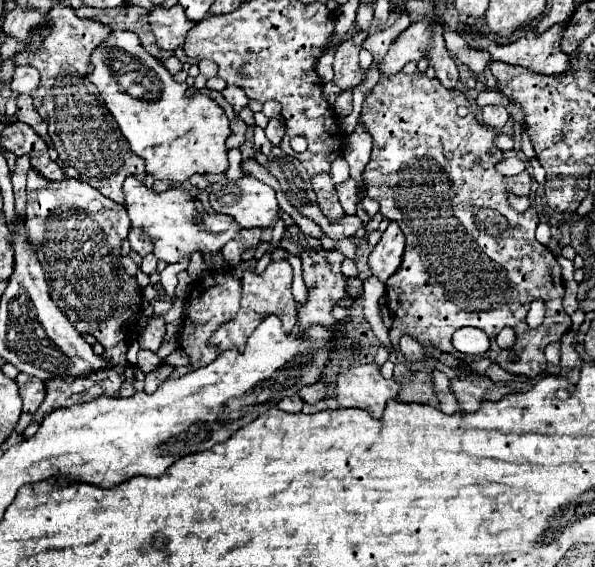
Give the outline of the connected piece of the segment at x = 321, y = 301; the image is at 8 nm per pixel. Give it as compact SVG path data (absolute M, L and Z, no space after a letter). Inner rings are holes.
M307 248L301 256L301 264L303 264L303 278L305 278L305 286L307 286L307 302L301 304L299 308L299 336L305 334L305 330L309 330L309 326L315 326L315 324L321 324L325 328L331 328L331 334L339 332L337 324L339 320L333 318L331 310L339 304L341 298L345 298L347 294L347 284L339 284L339 282L333 282L333 274L341 274L341 264L345 260L345 256L339 252L339 250L313 250L313 248ZM311 256L321 256L325 266L311 266Z

